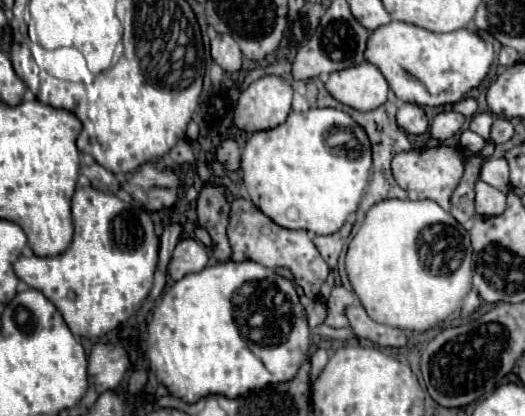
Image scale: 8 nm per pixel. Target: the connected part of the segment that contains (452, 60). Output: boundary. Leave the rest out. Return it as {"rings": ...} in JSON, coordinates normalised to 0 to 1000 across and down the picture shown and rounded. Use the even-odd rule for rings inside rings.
{"rings":[[[750,48],[705,77],[693,139],[731,173],[754,236],[796,255],[842,255],[876,245],[888,221],[926,188],[941,144],[941,115],[888,67],[827,82],[800,63]]]}

